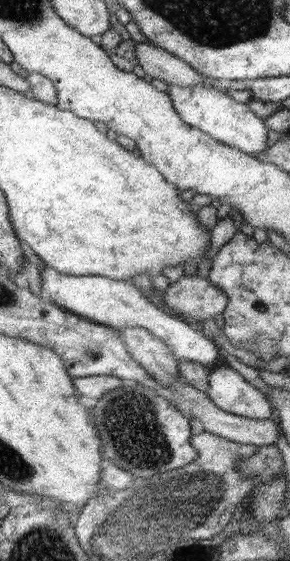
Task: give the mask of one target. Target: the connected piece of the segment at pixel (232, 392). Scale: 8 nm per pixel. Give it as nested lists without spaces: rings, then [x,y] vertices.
[[[215,366],[208,372],[206,395],[217,408],[224,409],[225,412],[233,413],[237,416],[249,417],[250,419],[269,419],[271,416],[271,406],[267,404],[265,396],[255,390],[255,386],[247,384],[237,372],[229,370],[227,366]]]

